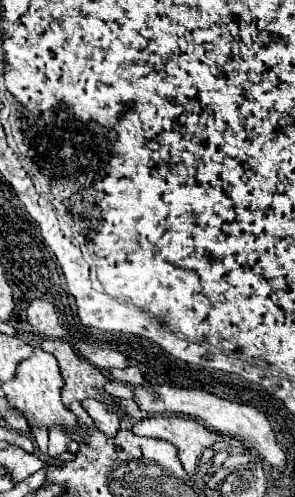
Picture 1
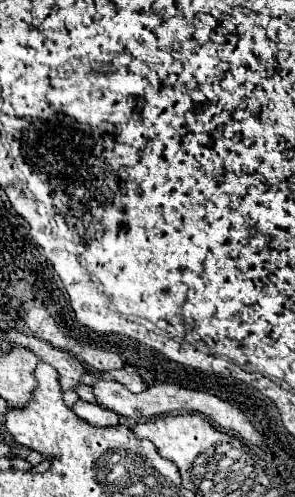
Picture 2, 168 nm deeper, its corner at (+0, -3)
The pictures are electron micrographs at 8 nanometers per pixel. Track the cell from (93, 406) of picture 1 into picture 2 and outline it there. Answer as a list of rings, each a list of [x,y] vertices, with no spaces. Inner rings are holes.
[[[76,401],[72,405],[72,411],[88,421],[90,425],[96,425],[96,427],[110,427],[110,425],[118,425],[118,415],[114,411],[108,411],[96,403],[86,403],[86,401]]]

